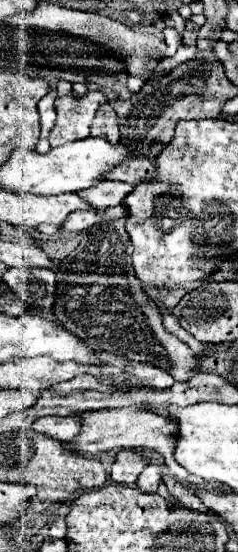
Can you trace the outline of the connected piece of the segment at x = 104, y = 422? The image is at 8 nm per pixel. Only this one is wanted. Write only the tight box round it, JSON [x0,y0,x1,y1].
[65,406,182,481]

